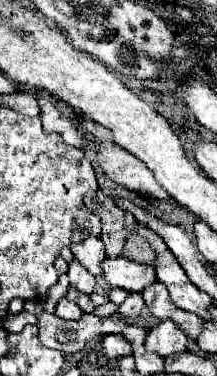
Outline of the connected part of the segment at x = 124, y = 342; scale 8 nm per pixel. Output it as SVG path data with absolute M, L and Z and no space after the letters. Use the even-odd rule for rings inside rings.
M109 334L103 338L103 346L105 346L105 356L107 358L121 358L121 356L129 356L131 354L131 344L123 334Z

